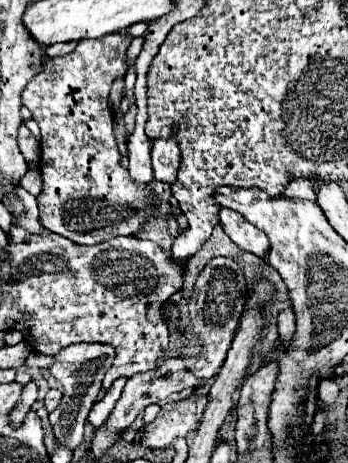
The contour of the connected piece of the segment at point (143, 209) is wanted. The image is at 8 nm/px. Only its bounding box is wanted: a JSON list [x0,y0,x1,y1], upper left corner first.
[21,35,153,245]

